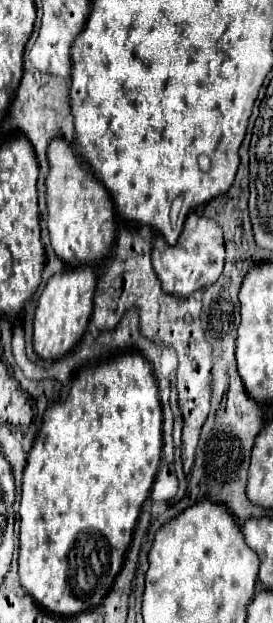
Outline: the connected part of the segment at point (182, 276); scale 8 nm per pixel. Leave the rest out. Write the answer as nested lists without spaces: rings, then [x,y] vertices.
[[[194,212],[188,214],[184,222],[184,230],[174,246],[168,246],[162,236],[156,238],[154,250],[152,250],[152,264],[154,272],[162,284],[162,290],[166,294],[174,294],[180,298],[190,296],[192,292],[206,288],[216,282],[216,278],[222,274],[224,268],[224,238],[222,228],[204,216],[198,216]]]

